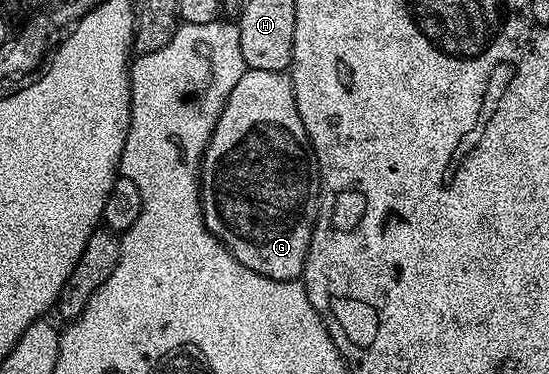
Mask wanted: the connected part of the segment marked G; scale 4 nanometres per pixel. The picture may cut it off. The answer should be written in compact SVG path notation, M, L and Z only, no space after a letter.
M246 69L239 77L239 85L231 89L231 97L227 97L227 105L223 105L223 113L209 138L200 180L201 212L207 229L238 261L275 281L300 280L304 276L313 226L317 223L321 176L309 134L303 129L295 105L293 80L286 72Z

